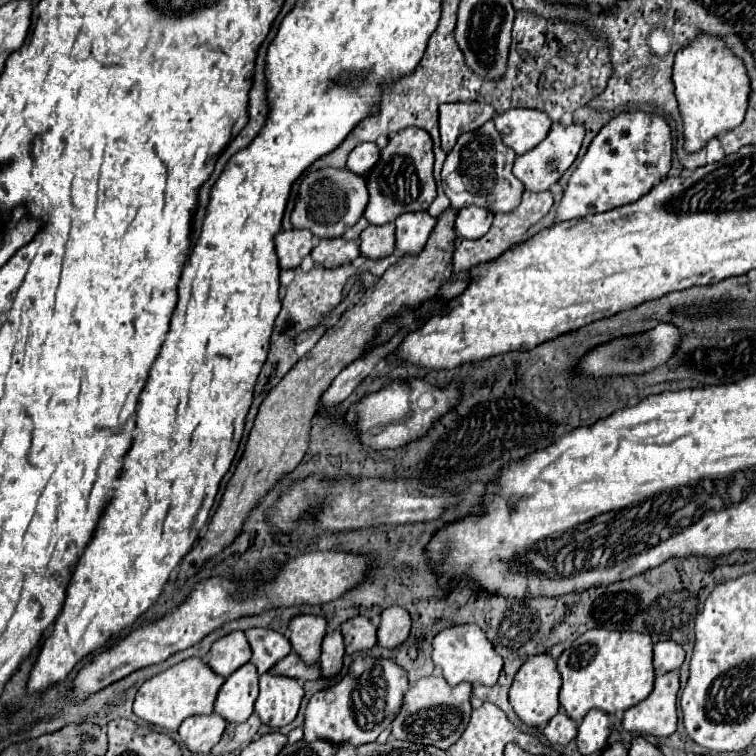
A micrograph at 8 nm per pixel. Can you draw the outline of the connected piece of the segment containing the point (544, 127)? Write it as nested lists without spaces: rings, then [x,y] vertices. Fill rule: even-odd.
[[[510,109],[494,119],[498,133],[506,147],[514,149],[516,155],[524,155],[546,139],[552,121],[542,111],[534,109]]]

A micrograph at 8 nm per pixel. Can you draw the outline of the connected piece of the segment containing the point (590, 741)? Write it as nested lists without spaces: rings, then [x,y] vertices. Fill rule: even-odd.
[[[592,709],[584,721],[578,727],[576,735],[576,745],[582,755],[590,755],[596,751],[602,751],[606,747],[606,739],[610,735],[610,725],[608,725],[608,715],[604,711]]]

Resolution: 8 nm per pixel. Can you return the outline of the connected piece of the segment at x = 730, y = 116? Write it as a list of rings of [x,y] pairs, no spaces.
[[[700,35],[696,41],[680,49],[676,53],[672,81],[676,85],[678,109],[684,123],[686,153],[700,151],[712,137],[732,131],[742,123],[748,107],[750,81],[744,63],[734,57],[732,51],[720,43],[720,39]]]

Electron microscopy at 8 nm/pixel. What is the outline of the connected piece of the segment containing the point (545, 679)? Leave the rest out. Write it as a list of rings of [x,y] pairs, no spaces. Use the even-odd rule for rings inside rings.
[[[536,655],[530,657],[514,677],[514,683],[510,687],[510,703],[518,715],[518,719],[528,727],[542,727],[546,725],[556,713],[558,713],[558,689],[560,689],[560,675],[556,671],[556,661],[548,655]]]

